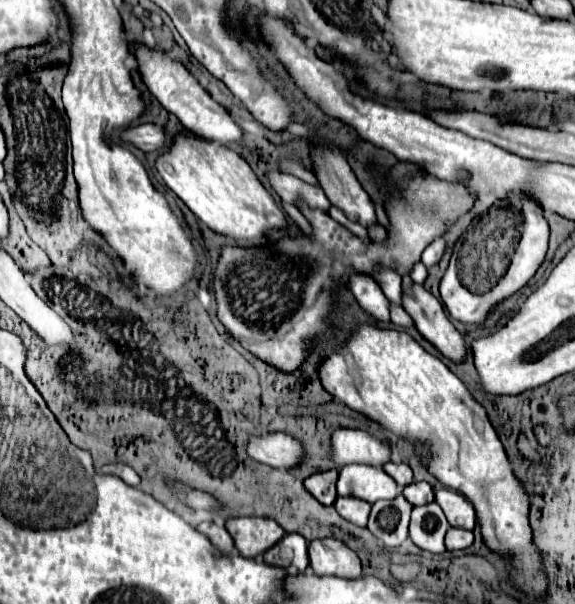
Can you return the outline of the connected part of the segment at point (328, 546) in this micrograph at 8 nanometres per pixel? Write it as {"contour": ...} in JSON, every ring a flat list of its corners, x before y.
{"contour":[[315,539,309,543,309,565,315,575,355,579,361,575,361,561,339,539]]}

